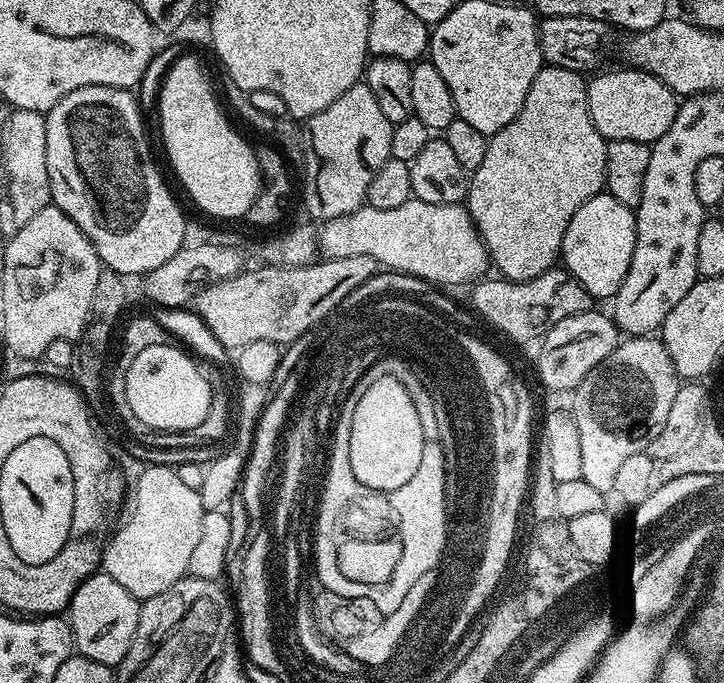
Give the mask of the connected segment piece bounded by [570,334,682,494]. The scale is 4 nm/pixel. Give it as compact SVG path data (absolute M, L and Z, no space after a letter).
M652 334L621 339L610 358L601 362L574 390L576 401L570 405L570 411L576 419L578 438L582 441L583 480L590 482L594 490L605 494L611 493L622 462L634 454L651 449L654 438L662 434L662 425L670 415L674 394L678 394L681 387L681 377L677 376L674 370L674 362L666 350L663 339Z

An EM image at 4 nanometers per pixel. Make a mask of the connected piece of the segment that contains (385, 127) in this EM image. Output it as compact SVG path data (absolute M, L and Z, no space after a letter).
M363 82L350 86L326 110L303 121L304 208L316 222L333 220L335 216L345 216L365 207L374 174L391 157L393 127L378 107L370 86Z

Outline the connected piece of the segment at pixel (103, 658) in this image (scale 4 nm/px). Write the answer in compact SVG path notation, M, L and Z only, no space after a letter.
M97 570L88 580L78 586L70 605L72 639L77 653L94 662L118 666L130 650L130 642L138 630L141 601L130 594L114 578Z

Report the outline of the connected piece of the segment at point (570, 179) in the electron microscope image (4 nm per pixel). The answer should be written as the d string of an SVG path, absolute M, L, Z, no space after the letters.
M549 64L541 68L538 78L534 78L529 92L526 93L526 102L522 102L522 110L514 114L514 122L506 122L502 130L498 130L493 136L488 137L486 155L482 157L482 166L478 166L476 172L471 173L468 182L468 195L466 207L470 218L476 224L484 245L488 247L488 258L493 269L497 268L499 275L505 280L533 280L538 278L547 268L553 267L561 259L560 247L562 238L566 234L566 226L570 226L570 218L574 218L574 210L582 206L590 198L605 191L604 175L606 174L606 141L604 135L597 130L590 118L590 106L588 105L588 80L581 73L574 70L566 70L562 66Z

